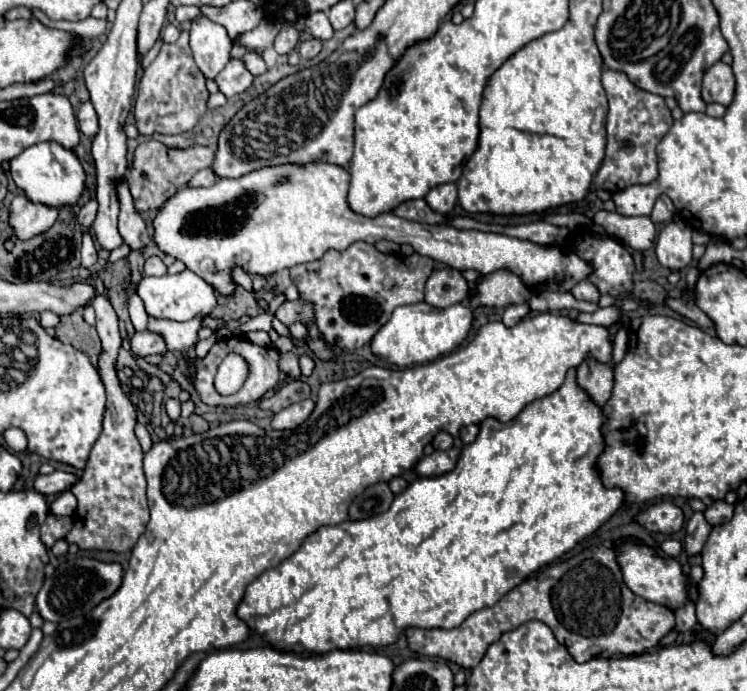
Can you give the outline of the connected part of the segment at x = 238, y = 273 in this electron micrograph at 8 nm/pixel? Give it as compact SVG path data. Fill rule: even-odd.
M234 267L234 269L232 269L232 279L234 279L238 285L242 285L244 289L252 291L252 277L250 277L242 267Z

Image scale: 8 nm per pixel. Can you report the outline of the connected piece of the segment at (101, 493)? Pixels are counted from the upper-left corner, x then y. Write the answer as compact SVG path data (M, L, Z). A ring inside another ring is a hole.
M96 295L92 301L96 309L96 331L102 341L102 353L98 357L98 373L106 387L106 411L104 411L104 431L84 467L82 479L70 487L78 499L78 511L74 515L74 527L64 537L66 543L76 543L80 549L110 549L116 553L130 551L138 537L144 533L150 511L146 503L146 479L142 473L142 447L134 435L136 409L132 401L120 387L116 373L116 357L122 347L122 337L118 331L118 317L110 301Z

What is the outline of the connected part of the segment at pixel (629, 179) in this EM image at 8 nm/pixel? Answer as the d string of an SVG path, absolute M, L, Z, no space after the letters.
M604 69L602 85L606 89L610 103L608 121L606 121L608 145L602 165L594 177L594 187L604 189L608 193L616 193L630 185L652 183L658 177L656 145L672 125L672 115L664 103L664 97L638 89L634 83L628 81L624 73L612 69Z

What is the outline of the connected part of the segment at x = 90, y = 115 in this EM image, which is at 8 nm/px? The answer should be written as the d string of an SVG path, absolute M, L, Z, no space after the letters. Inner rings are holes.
M86 101L80 109L78 109L78 127L80 127L80 131L84 133L84 135L88 135L88 137L94 137L96 135L96 131L98 131L98 115L96 115L96 111L94 111L94 107L92 107L92 103L90 101Z

